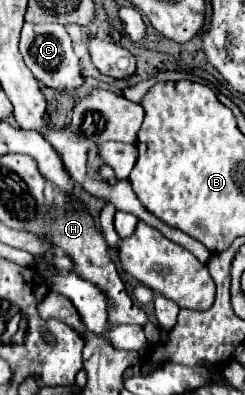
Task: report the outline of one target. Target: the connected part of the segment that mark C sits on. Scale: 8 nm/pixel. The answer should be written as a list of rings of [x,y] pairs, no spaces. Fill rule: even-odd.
[[[26,22],[20,36],[20,52],[26,66],[44,86],[50,88],[76,88],[82,84],[82,72],[78,66],[78,56],[72,50],[70,36],[62,24],[30,24]]]

